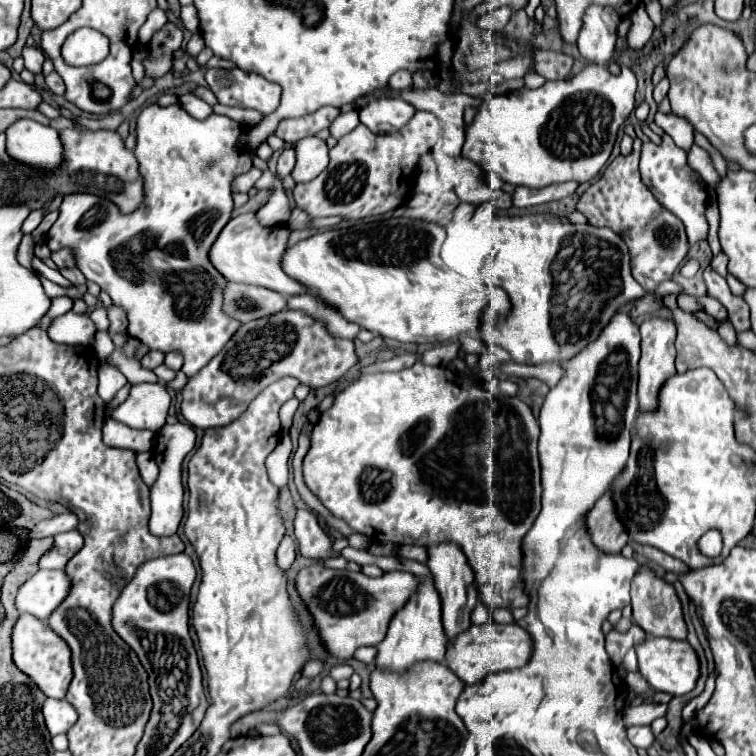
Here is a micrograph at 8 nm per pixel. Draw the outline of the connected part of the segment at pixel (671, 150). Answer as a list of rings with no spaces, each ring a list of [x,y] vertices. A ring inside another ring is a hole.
[[[663,136],[663,142],[657,146],[653,142],[643,144],[641,150],[641,178],[643,184],[653,192],[653,196],[669,210],[673,212],[685,226],[687,238],[691,244],[707,238],[707,220],[705,220],[705,208],[707,208],[707,194],[703,188],[695,182],[695,172],[687,166],[687,152],[681,150],[671,136]]]

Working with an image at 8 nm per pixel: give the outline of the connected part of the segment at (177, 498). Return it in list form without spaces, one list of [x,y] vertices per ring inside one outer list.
[[[165,424],[157,432],[157,440],[153,446],[153,458],[159,466],[159,478],[151,486],[151,520],[149,530],[155,536],[171,536],[177,532],[183,518],[183,486],[181,486],[181,464],[183,458],[195,446],[195,432],[189,424]]]

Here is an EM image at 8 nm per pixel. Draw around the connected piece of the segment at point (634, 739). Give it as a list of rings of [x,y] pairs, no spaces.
[[[633,726],[633,728],[629,728],[627,738],[631,740],[631,744],[635,748],[649,748],[653,744],[653,740],[655,740],[649,726]]]

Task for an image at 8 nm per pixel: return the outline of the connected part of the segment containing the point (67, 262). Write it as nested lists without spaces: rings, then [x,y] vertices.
[[[71,248],[67,250],[57,250],[51,254],[51,260],[59,266],[59,268],[71,268],[71,266],[77,266],[75,260],[71,260],[71,256],[75,256],[75,252]]]

